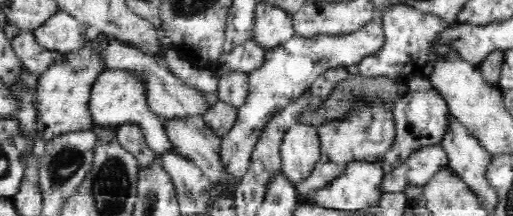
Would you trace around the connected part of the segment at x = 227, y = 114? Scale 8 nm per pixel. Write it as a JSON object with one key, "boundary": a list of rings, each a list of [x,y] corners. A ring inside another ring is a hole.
{"boundary":[[[192,87],[205,99],[205,111],[200,114],[201,120],[210,133],[223,139],[234,127],[238,119],[239,109],[222,102],[218,93],[208,93],[199,87]]]}

